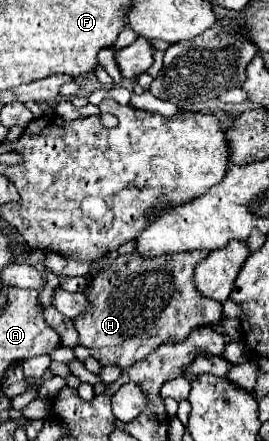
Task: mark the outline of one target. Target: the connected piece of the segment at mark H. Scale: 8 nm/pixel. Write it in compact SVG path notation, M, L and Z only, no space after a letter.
M193 250L193 252L177 252L177 254L163 254L161 258L141 258L137 252L117 256L109 270L95 272L89 278L89 284L85 286L83 294L89 300L89 310L73 318L73 324L79 334L79 344L91 350L91 356L101 366L119 366L129 368L135 362L147 358L161 342L181 342L189 336L191 330L199 326L207 326L211 322L217 322L221 318L221 304L213 300L199 298L195 286L193 286L193 270L195 266L205 260L209 250Z

